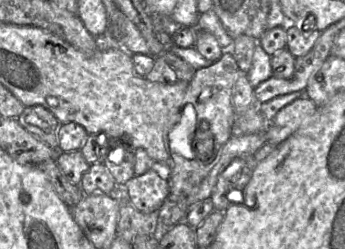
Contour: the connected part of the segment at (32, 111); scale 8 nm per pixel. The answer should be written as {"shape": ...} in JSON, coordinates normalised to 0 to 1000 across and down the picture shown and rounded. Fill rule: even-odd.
{"shape":[[[116,422],[72,426],[49,486],[107,562],[168,598],[168,518],[177,494],[142,442]]]}

